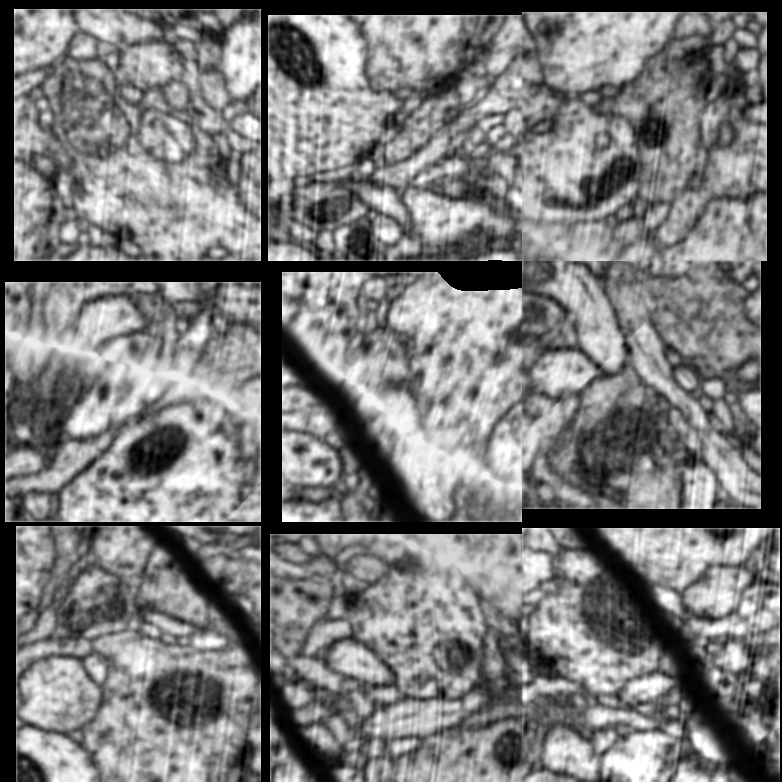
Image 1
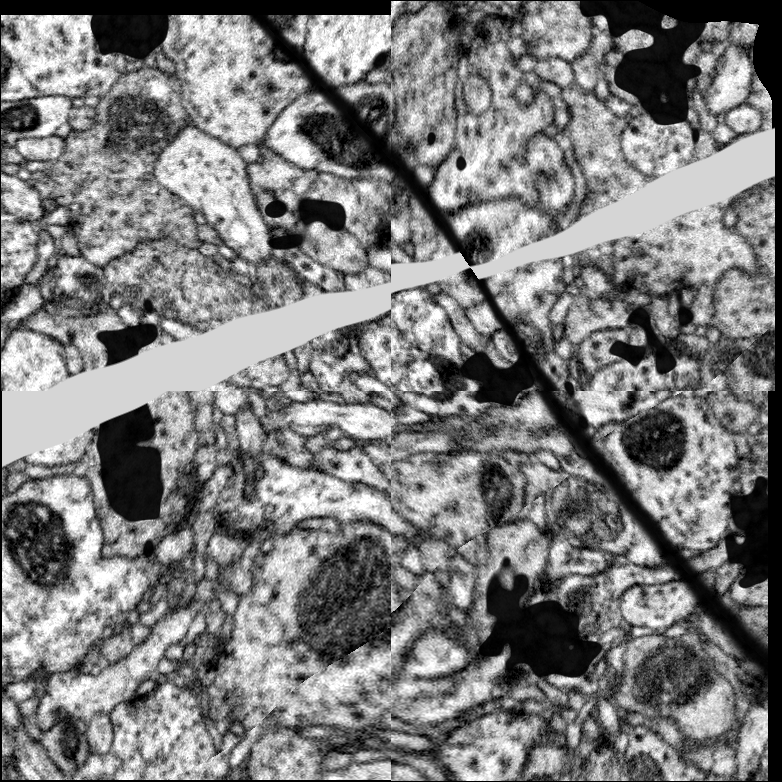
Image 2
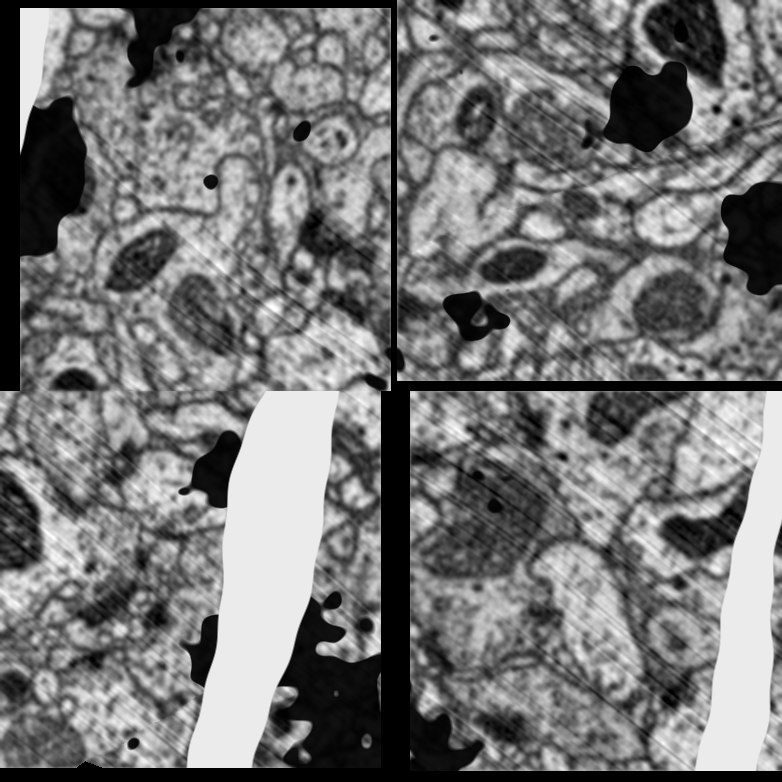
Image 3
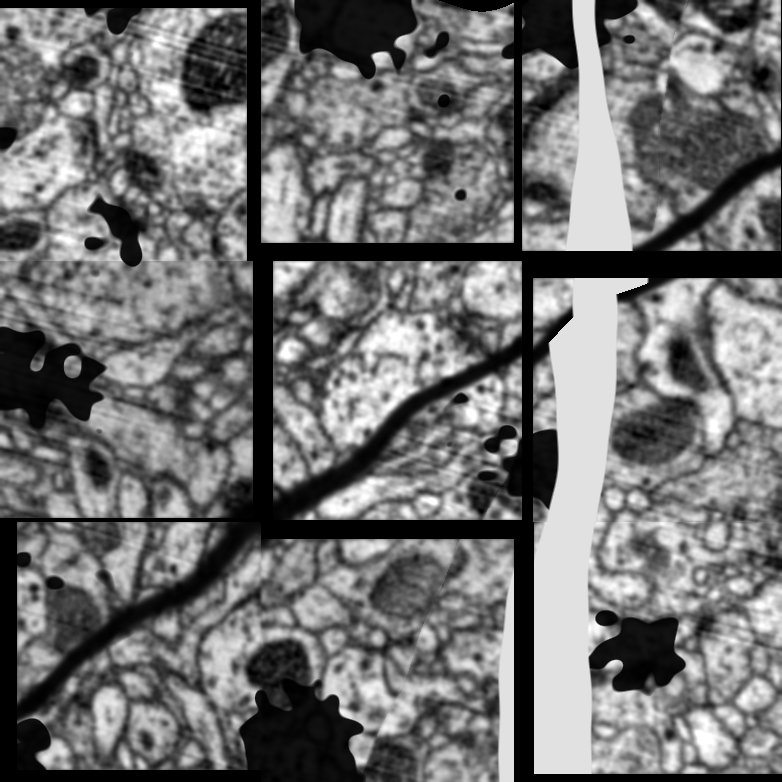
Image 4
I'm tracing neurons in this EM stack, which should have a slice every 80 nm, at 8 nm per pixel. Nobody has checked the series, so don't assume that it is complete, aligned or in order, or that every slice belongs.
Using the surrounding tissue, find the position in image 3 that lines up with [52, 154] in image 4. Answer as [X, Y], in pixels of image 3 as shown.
[97, 702]

